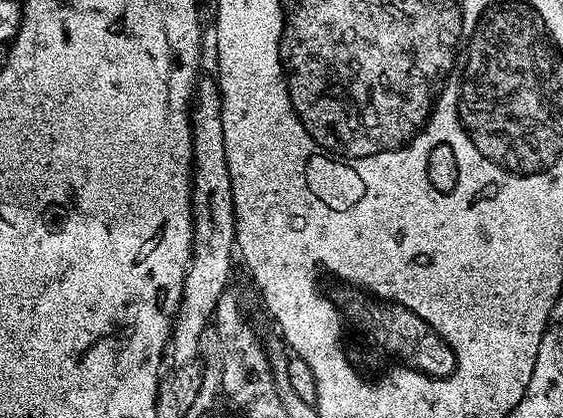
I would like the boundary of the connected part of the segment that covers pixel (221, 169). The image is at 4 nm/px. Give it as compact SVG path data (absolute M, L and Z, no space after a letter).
M200 79L195 85L195 94L189 105L191 114L191 133L193 134L193 158L191 159L191 221L195 229L193 230L193 242L191 243L191 265L187 268L185 274L185 282L183 283L183 301L179 304L179 311L173 321L171 330L171 338L169 341L170 355L175 355L175 360L179 364L187 364L193 361L199 355L199 339L201 334L209 326L209 321L215 315L215 307L217 306L217 298L221 298L221 294L228 291L231 280L231 255L234 257L237 252L235 243L235 207L233 206L233 182L229 178L229 162L225 162L225 134L223 133L223 95L219 93L219 85L214 79Z

